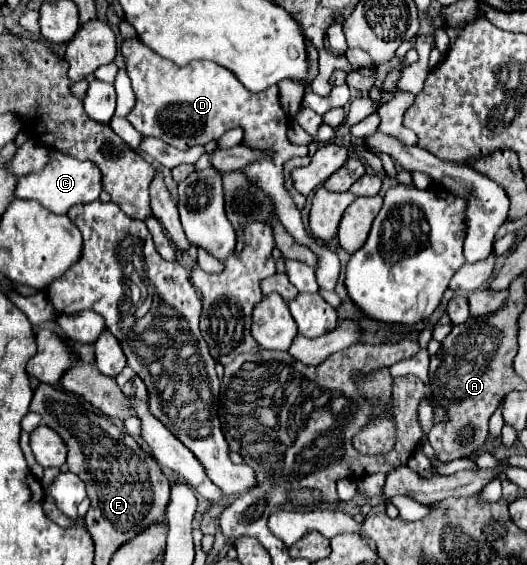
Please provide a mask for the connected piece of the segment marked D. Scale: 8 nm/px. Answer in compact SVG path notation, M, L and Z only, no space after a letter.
M138 39L124 41L122 55L136 95L136 105L126 119L142 135L158 137L176 149L190 149L194 145L206 145L208 141L220 139L232 127L240 127L244 131L242 143L246 147L256 151L268 151L266 157L260 157L250 165L246 165L242 173L248 177L250 183L260 187L260 191L264 191L270 197L272 211L276 211L276 217L286 227L286 231L296 239L296 243L312 247L312 251L320 257L316 267L318 285L320 289L334 291L340 273L338 257L328 247L316 245L316 239L304 231L300 211L284 187L284 163L292 157L308 155L308 147L294 145L288 141L290 119L280 103L278 87L272 85L262 93L250 93L226 67L220 67L212 61L192 61L186 67L178 67L172 61L150 51Z

